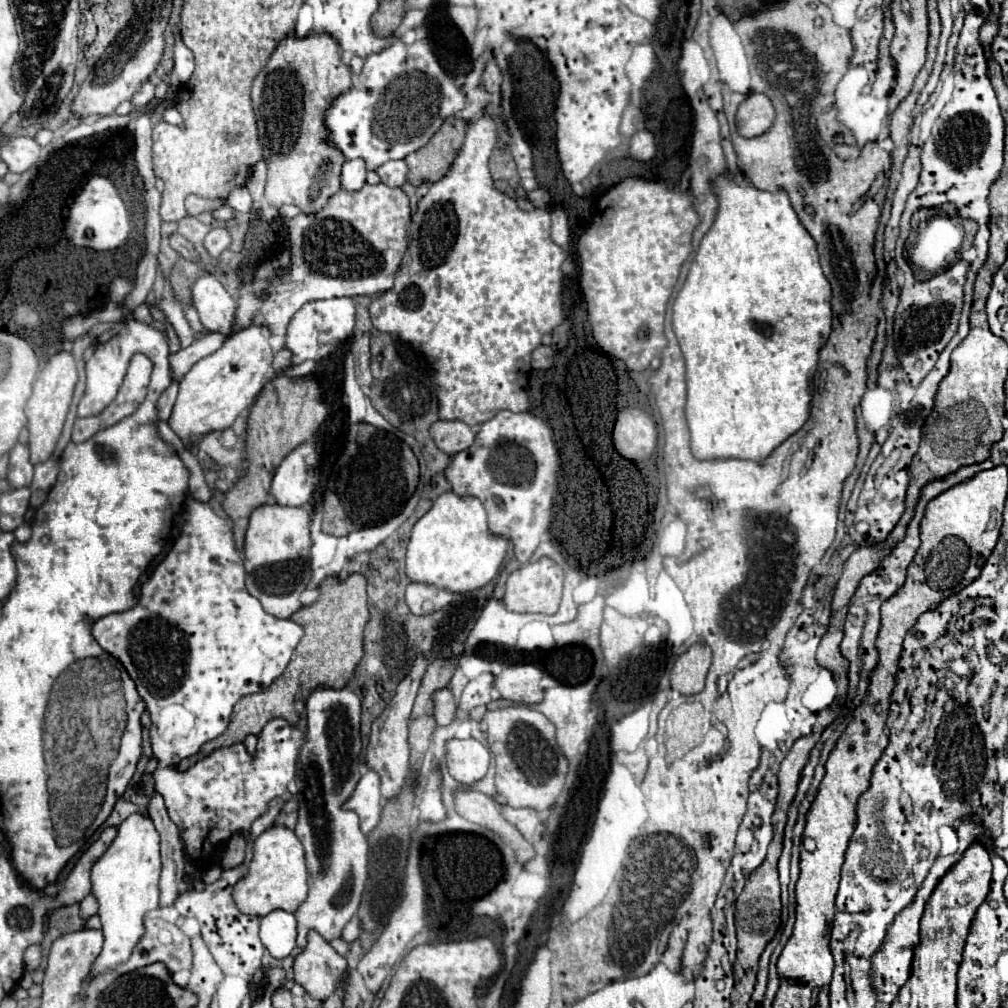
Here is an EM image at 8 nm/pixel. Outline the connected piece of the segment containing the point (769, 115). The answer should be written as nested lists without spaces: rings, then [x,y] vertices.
[[[749,94],[737,108],[737,132],[745,138],[761,136],[771,128],[775,120],[775,110],[765,94]]]

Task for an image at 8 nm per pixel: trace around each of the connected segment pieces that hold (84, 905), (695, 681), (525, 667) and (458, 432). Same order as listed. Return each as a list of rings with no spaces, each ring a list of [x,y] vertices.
[[[89,894],[89,896],[85,896],[83,900],[81,900],[81,904],[79,904],[81,908],[79,908],[79,914],[81,914],[81,918],[89,918],[89,916],[93,916],[95,912],[97,912],[97,900],[93,900],[93,896]]]
[[[693,644],[683,652],[671,668],[671,688],[683,696],[699,694],[711,666],[711,648],[707,644]]]
[[[515,664],[497,674],[493,686],[505,700],[515,704],[537,704],[543,700],[543,688],[539,684],[541,676],[543,670],[533,664]]]
[[[437,420],[431,424],[429,434],[433,436],[437,448],[447,454],[457,454],[469,448],[475,440],[475,430],[461,420]]]

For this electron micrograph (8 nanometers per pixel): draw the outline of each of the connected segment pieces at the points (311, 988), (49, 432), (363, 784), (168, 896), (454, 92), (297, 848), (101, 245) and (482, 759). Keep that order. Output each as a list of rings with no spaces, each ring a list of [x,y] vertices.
[[[309,932],[309,944],[307,948],[295,958],[295,982],[301,984],[305,988],[305,992],[315,998],[315,1000],[327,1000],[335,986],[339,982],[343,982],[343,974],[347,968],[347,960],[343,956],[339,956],[329,942],[321,940],[321,936],[317,936],[317,932]]]
[[[59,352],[53,358],[49,358],[47,366],[39,372],[35,386],[33,386],[33,394],[27,402],[25,414],[27,414],[27,430],[29,430],[29,450],[31,450],[31,462],[33,464],[41,464],[45,462],[53,450],[55,444],[59,440],[59,434],[63,430],[63,422],[67,416],[67,410],[71,406],[71,398],[73,398],[73,388],[77,382],[77,366],[75,360],[69,352]]]
[[[367,772],[361,776],[349,800],[343,804],[345,810],[353,810],[359,816],[359,826],[363,834],[369,834],[379,818],[381,818],[381,792],[379,792],[379,776],[375,772]]]
[[[153,794],[151,802],[147,806],[149,816],[159,832],[161,838],[161,880],[159,880],[159,888],[161,888],[161,906],[169,906],[173,904],[173,900],[177,898],[177,892],[181,890],[183,876],[185,876],[185,856],[183,856],[183,846],[179,842],[179,830],[177,826],[171,822],[167,810],[165,810],[165,802],[161,800],[161,794]]]
[[[423,24],[413,46],[395,42],[365,60],[357,84],[353,82],[353,88],[333,102],[325,114],[325,124],[333,144],[337,144],[347,160],[363,158],[367,168],[375,170],[387,160],[403,160],[409,152],[425,146],[441,128],[443,120],[463,106],[465,94],[461,94],[461,88],[439,66]]]
[[[271,826],[253,842],[253,860],[243,878],[233,888],[233,900],[243,914],[265,916],[275,908],[295,912],[307,896],[307,868],[305,852],[293,830],[285,826]]]
[[[93,176],[85,188],[81,190],[81,194],[77,196],[73,208],[69,210],[69,218],[67,218],[67,236],[71,240],[71,244],[75,246],[91,246],[95,250],[105,250],[105,248],[115,248],[117,244],[123,242],[123,236],[129,236],[129,214],[127,208],[123,204],[123,200],[117,196],[117,190],[113,186],[113,182],[105,176]]]
[[[475,738],[447,740],[445,750],[447,750],[445,760],[447,760],[449,774],[457,782],[471,786],[473,782],[485,776],[491,756],[489,756],[489,750]]]

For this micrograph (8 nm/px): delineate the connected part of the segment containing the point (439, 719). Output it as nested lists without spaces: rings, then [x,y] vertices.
[[[447,688],[435,690],[431,694],[431,702],[433,702],[433,716],[435,716],[435,722],[439,726],[445,726],[455,718],[457,704],[455,704],[455,700]]]

